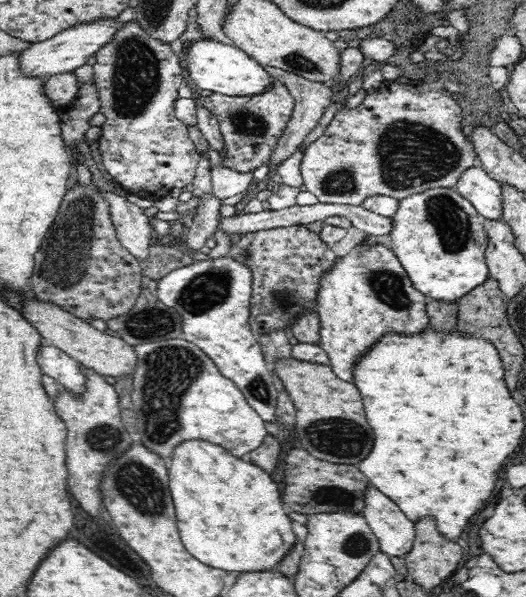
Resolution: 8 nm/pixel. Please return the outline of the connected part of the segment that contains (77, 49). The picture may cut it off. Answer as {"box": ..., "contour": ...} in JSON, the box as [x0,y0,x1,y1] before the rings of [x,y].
{"box":[17,17,124,78],"contour":[[[108,17],[108,19],[98,19],[92,23],[80,23],[80,25],[63,29],[54,37],[33,43],[28,49],[19,51],[17,57],[20,62],[20,72],[28,77],[44,78],[56,74],[73,73],[78,70],[78,67],[86,64],[87,57],[95,55],[103,45],[108,44],[123,25],[124,23],[117,22],[114,17]]]}

